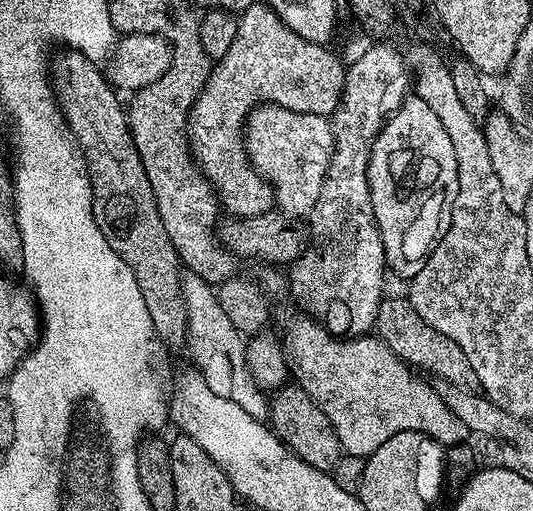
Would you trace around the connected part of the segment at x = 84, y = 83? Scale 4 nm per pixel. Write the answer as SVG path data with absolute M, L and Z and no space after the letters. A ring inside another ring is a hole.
M66 48L61 53L52 62L54 97L58 99L71 138L78 143L78 149L86 159L96 224L108 240L112 252L116 252L116 256L132 268L132 276L136 276L140 296L144 296L144 304L148 308L148 316L152 316L159 343L174 350L183 349L187 345L188 328L188 312L184 308L182 295L184 270L172 240L168 240L168 232L164 232L164 220L160 220L160 208L156 208L152 184L148 184L144 164L130 135L127 111L123 103L122 106L118 103L119 95L104 78L102 83L90 59L79 50Z

